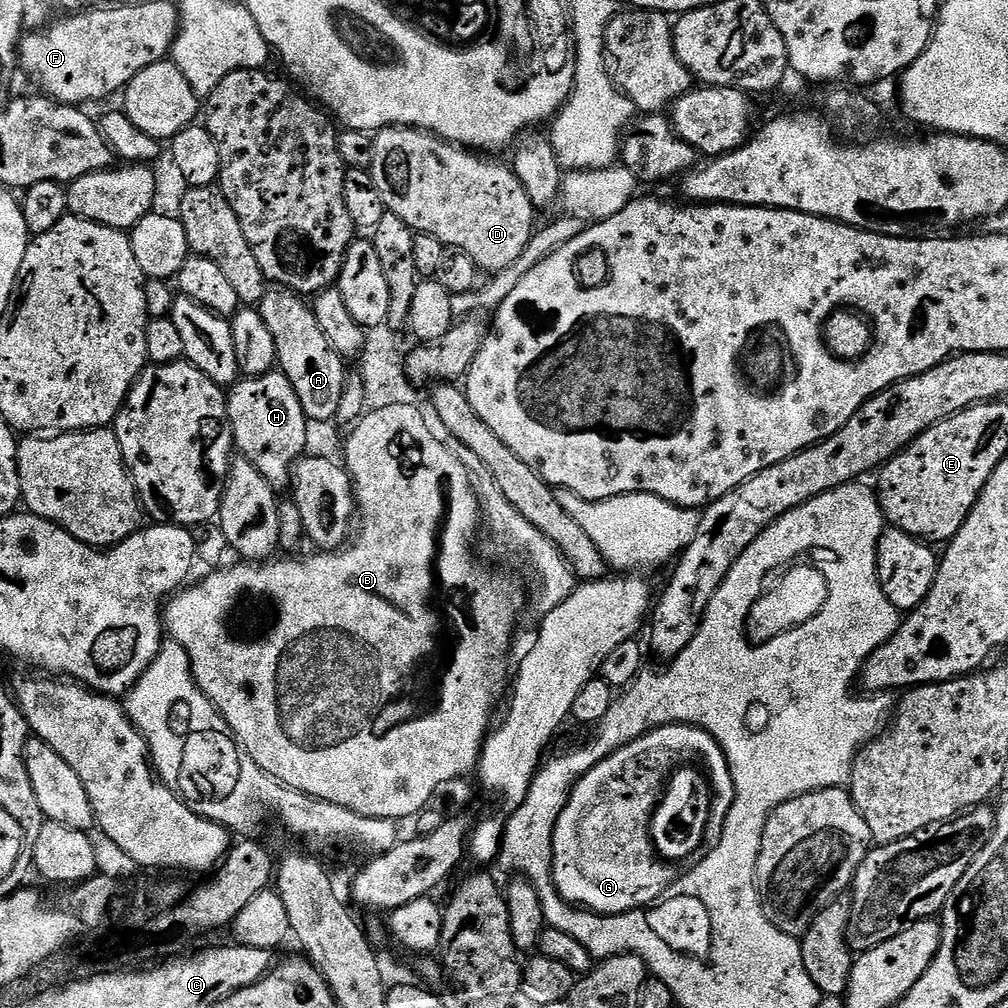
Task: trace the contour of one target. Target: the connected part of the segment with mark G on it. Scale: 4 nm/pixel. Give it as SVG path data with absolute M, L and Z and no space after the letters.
M667 724L655 728L634 742L622 746L607 756L594 770L590 770L572 788L566 806L554 826L552 835L552 885L560 897L573 906L606 916L632 912L654 903L666 889L680 879L682 861L668 857L655 843L657 805L670 790L671 780L683 772L691 772L697 779L706 778L701 771L702 760L694 750L684 747L688 740L696 740L696 729L688 724Z

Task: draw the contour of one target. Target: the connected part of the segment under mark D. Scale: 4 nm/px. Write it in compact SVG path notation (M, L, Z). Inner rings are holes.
M381 128L375 133L372 145L374 158L370 171L374 186L378 186L378 194L382 194L384 207L397 215L414 233L425 232L438 238L445 249L455 250L459 255L471 258L484 274L506 270L518 259L518 254L526 250L526 242L530 242L534 231L534 209L530 198L526 198L526 190L520 177L509 165L507 168L494 161L497 159L491 155L477 154L450 144L430 132L420 131L419 128Z

